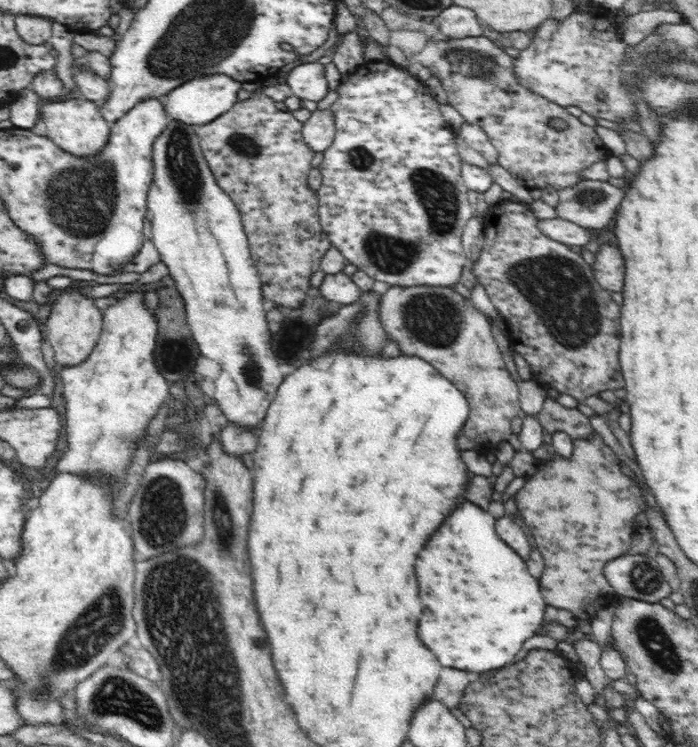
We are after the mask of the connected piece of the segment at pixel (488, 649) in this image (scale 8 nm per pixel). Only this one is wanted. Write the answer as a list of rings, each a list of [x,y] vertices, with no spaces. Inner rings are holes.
[[[466,497],[459,500],[454,512],[442,522],[442,528],[432,534],[430,542],[422,548],[422,554],[418,554],[416,576],[422,602],[430,610],[430,622],[422,622],[424,626],[418,628],[418,634],[438,656],[442,667],[479,675],[501,669],[511,663],[524,642],[541,629],[547,604],[538,579],[529,573],[524,559],[502,541],[495,529],[494,516]],[[452,546],[458,546],[458,552],[450,552]]]

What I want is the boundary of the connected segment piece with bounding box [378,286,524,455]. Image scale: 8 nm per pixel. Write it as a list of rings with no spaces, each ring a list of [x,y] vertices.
[[[399,286],[384,287],[380,302],[380,322],[388,332],[389,338],[398,344],[401,354],[417,356],[430,362],[444,378],[450,378],[454,386],[465,394],[470,411],[467,421],[457,434],[457,447],[460,450],[476,451],[482,455],[493,452],[502,441],[508,441],[512,433],[510,422],[516,416],[523,417],[520,409],[519,388],[510,375],[504,356],[497,347],[492,336],[492,326],[488,318],[474,308],[470,299],[461,298],[453,289],[434,289],[434,287],[418,286],[399,288]]]

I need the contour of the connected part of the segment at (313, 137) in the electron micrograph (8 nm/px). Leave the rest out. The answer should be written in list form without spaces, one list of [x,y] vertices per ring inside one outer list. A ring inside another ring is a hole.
[[[331,109],[316,110],[303,122],[303,141],[314,151],[324,152],[335,137],[335,118]]]

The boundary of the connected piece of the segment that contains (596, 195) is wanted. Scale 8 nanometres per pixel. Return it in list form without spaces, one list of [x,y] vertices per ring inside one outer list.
[[[582,179],[578,184],[560,189],[555,207],[561,219],[586,229],[608,226],[624,198],[624,190],[608,181]]]

